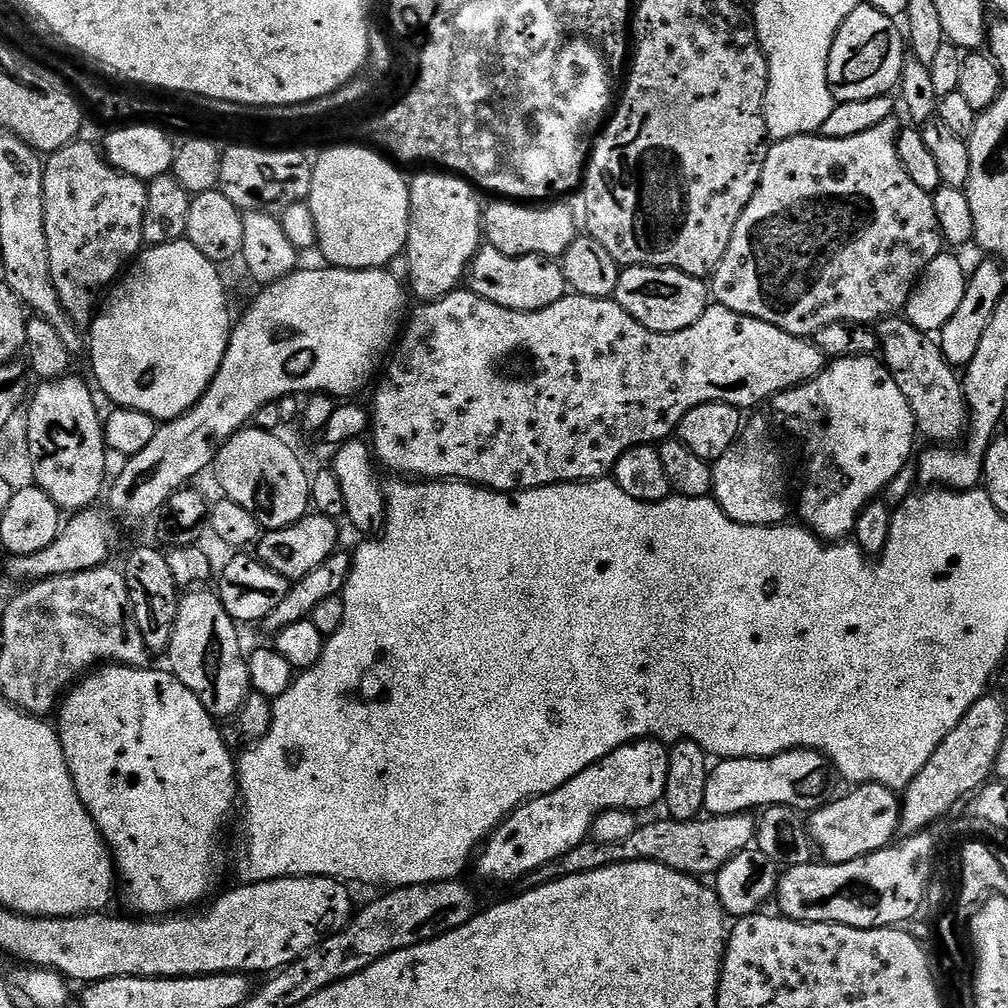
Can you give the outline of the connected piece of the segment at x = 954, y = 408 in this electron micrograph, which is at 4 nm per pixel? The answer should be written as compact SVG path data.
M885 318L875 325L874 331L884 367L898 382L898 390L906 394L906 402L910 402L917 433L936 446L959 441L968 424L968 404L964 401L961 377L940 353L939 343L929 333L917 330L907 318Z

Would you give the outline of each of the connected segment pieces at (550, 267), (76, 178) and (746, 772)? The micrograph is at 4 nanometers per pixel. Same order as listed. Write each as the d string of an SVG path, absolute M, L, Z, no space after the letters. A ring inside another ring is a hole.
M491 246L481 247L469 264L466 288L476 296L485 296L490 302L515 312L540 312L570 292L564 269L555 259L547 256L507 256Z
M70 143L47 157L44 164L44 209L46 246L50 246L50 274L54 290L58 290L58 298L69 318L77 326L88 326L98 312L96 295L115 285L126 266L131 265L145 247L142 222L146 214L148 186L145 181L112 167L98 151L97 145L95 148L92 144L80 143Z
M793 748L790 752L779 752L776 756L754 760L720 760L717 765L717 768L715 765L709 771L706 782L704 812L710 816L751 813L774 804L784 804L797 810L812 810L825 799L824 791L828 788L830 761L821 752L814 752L811 748Z

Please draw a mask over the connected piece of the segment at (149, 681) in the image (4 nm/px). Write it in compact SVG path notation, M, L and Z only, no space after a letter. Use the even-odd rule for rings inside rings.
M100 666L89 671L63 697L58 708L58 731L60 745L66 758L66 766L72 775L74 786L78 790L78 798L82 798L82 806L90 814L92 821L103 834L108 850L112 854L118 880L124 883L124 900L133 908L133 913L144 918L163 918L181 910L191 909L201 902L207 901L217 891L216 883L220 880L220 871L224 868L224 852L220 849L220 835L232 816L232 811L238 808L238 760L228 749L224 736L214 717L202 706L200 699L171 671L155 672L155 667L125 668L123 666Z

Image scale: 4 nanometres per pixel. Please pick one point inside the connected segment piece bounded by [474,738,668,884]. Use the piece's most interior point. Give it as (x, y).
(543, 829)

